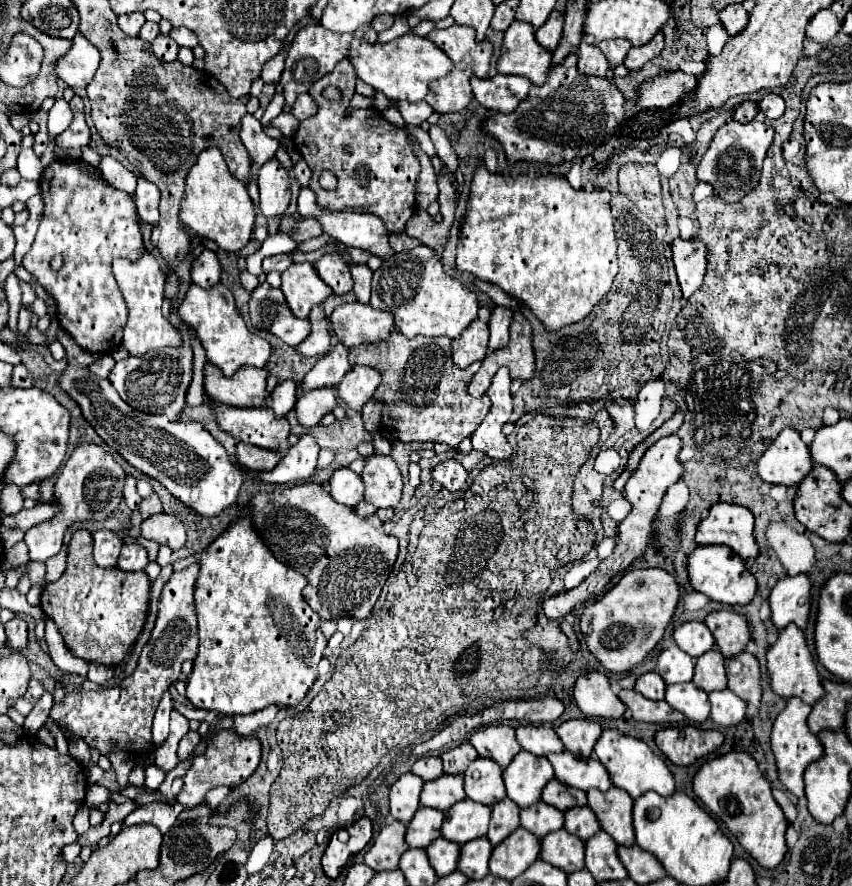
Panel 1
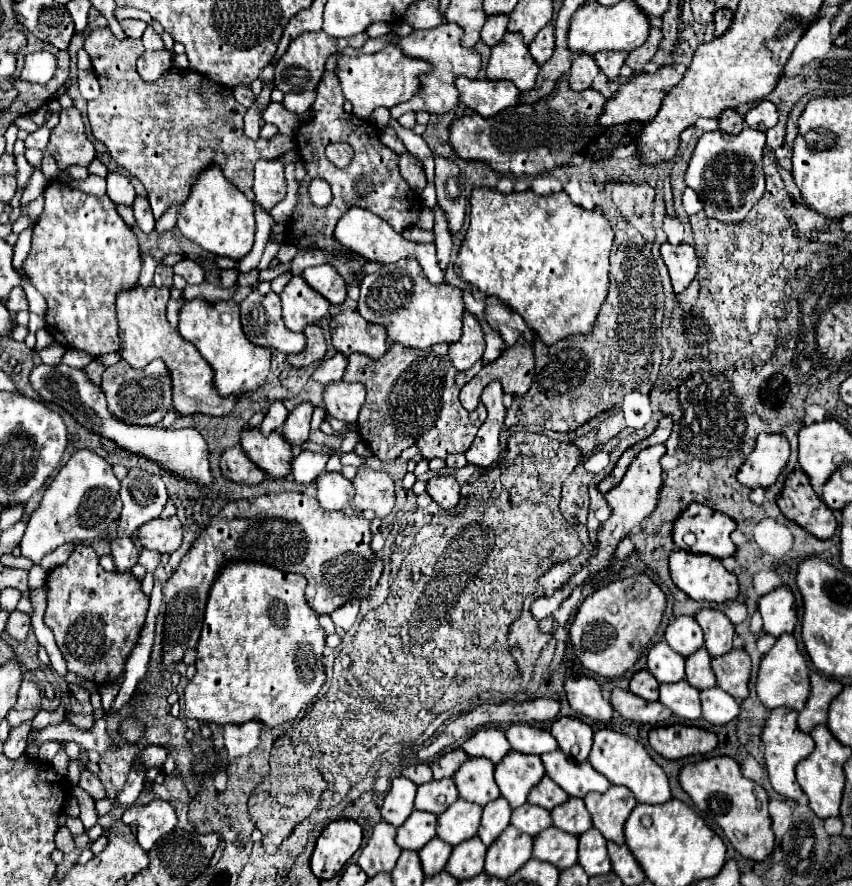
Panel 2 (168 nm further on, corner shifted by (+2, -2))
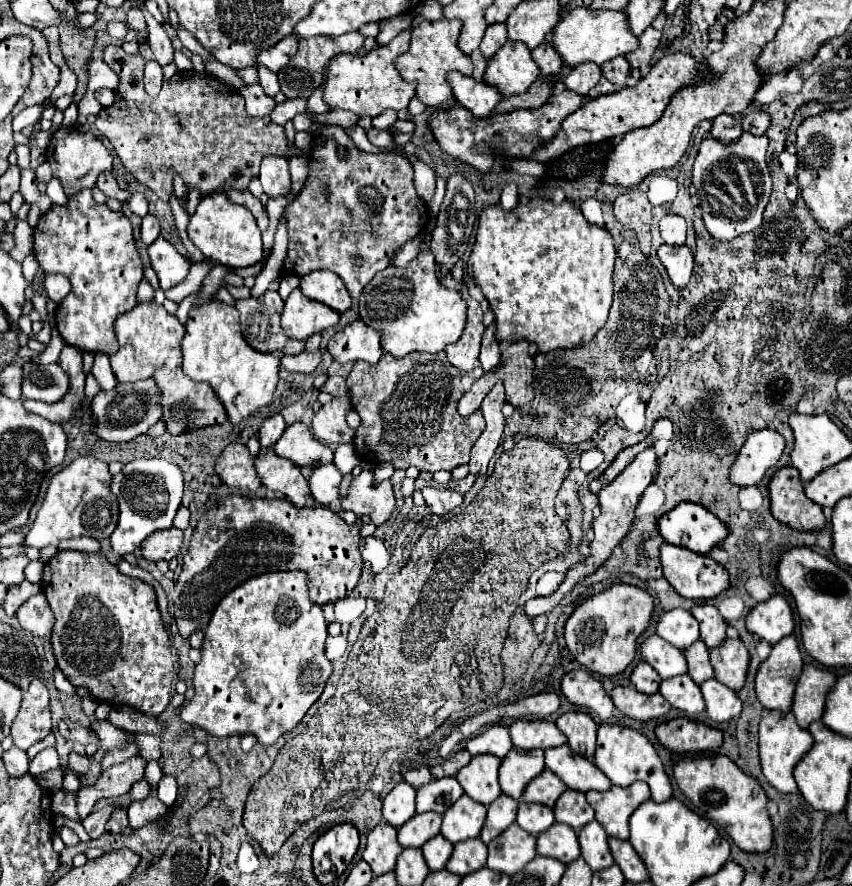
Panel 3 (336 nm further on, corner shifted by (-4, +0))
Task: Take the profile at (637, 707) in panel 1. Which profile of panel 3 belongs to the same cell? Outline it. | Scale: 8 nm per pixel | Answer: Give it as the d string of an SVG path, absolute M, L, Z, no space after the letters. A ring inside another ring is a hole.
M616 686L610 696L614 706L634 720L652 720L670 710L670 704L660 694L642 694L634 686Z

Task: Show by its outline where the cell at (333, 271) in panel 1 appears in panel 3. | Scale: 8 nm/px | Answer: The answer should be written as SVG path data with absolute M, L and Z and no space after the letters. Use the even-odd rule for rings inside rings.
M314 270L300 280L300 290L306 298L326 304L336 312L346 312L350 308L350 294L344 282L328 270Z

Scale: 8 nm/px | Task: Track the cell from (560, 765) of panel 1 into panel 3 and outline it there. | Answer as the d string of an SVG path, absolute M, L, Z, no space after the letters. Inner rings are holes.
M568 744L546 750L546 768L552 770L570 790L604 792L612 786L594 762L572 752Z

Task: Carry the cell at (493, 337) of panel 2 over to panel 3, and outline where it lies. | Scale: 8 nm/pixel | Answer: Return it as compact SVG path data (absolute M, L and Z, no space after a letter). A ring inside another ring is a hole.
M490 324L482 334L482 346L480 346L478 360L480 360L480 366L484 368L484 372L494 370L500 362L500 344L494 338L494 330L496 330L496 326Z

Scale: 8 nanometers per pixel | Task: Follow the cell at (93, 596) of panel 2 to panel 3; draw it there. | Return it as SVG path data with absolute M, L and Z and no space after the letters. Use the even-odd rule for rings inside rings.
M58 550L54 558L44 564L42 590L56 614L52 650L64 676L74 686L84 686L98 702L110 704L114 708L128 706L146 716L160 716L168 708L172 696L174 656L170 652L172 644L168 632L160 620L154 588L142 580L124 576L104 558L104 554Z

